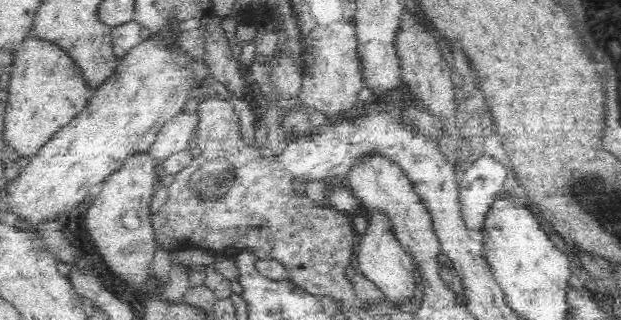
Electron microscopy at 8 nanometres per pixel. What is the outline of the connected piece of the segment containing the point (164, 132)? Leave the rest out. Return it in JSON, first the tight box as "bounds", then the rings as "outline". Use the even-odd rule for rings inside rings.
{"bounds":[147,111,198,165],"outline":[[[181,111],[168,119],[159,130],[147,155],[158,165],[173,154],[186,151],[193,144],[197,123],[198,112],[191,115],[187,111]]]}

